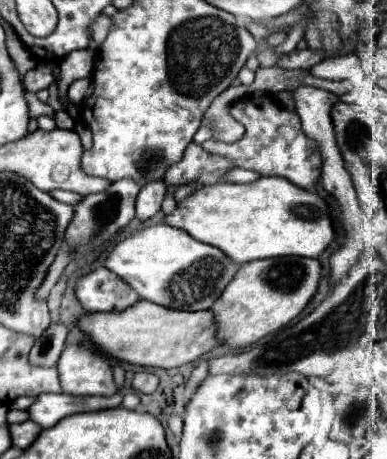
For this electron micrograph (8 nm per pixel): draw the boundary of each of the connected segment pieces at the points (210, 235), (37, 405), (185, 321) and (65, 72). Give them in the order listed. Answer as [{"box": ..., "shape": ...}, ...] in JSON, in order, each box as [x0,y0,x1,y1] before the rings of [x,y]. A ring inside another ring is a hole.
[{"box":[164,176,336,264],"shape":[[[264,176],[252,184],[218,182],[202,186],[180,202],[164,222],[186,230],[200,242],[220,248],[238,264],[276,256],[318,258],[336,240],[326,200],[278,176]]]},{"box":[30,392,122,428],"shape":[[[122,392],[112,394],[110,398],[78,398],[70,394],[40,394],[30,408],[30,418],[42,428],[52,428],[58,420],[78,414],[94,412],[106,408],[118,408],[122,404]]]},{"box":[78,300,220,368],"shape":[[[138,300],[134,306],[120,314],[86,314],[80,318],[78,326],[90,336],[98,348],[120,362],[130,362],[138,366],[154,368],[178,368],[182,364],[198,360],[202,354],[210,352],[220,344],[216,338],[216,324],[212,310],[198,312],[180,312],[166,310],[166,306],[156,306],[154,302]],[[146,360],[146,362],[132,362]]]},{"box":[58,48,96,94],"shape":[[[84,48],[84,50],[74,50],[70,52],[62,62],[60,62],[60,70],[62,70],[62,76],[60,76],[60,82],[58,82],[58,92],[60,94],[66,94],[68,86],[74,82],[74,80],[80,80],[80,78],[88,78],[94,70],[94,58],[96,58],[96,52],[92,48]]]}]

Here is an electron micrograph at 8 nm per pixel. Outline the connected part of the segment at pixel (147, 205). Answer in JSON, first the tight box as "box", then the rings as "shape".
{"box":[136,180,166,222],"shape":[[[162,180],[144,186],[136,198],[136,218],[144,222],[154,214],[158,214],[160,204],[164,200],[164,192],[166,192],[166,184]]]}

